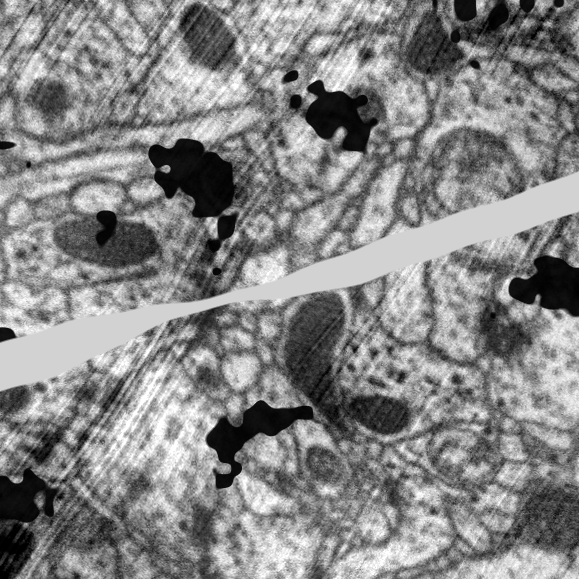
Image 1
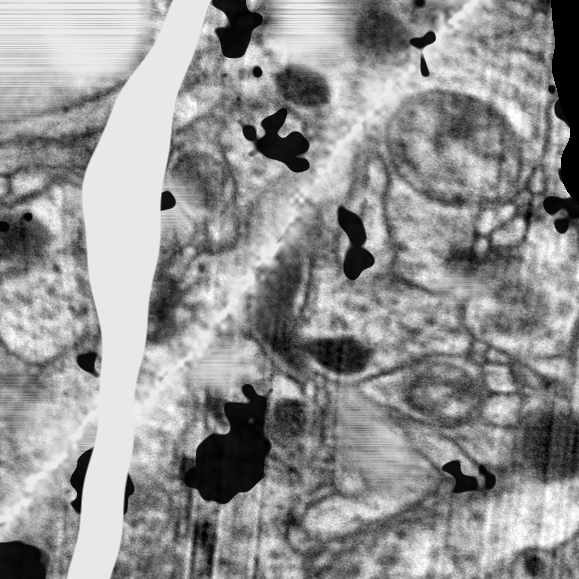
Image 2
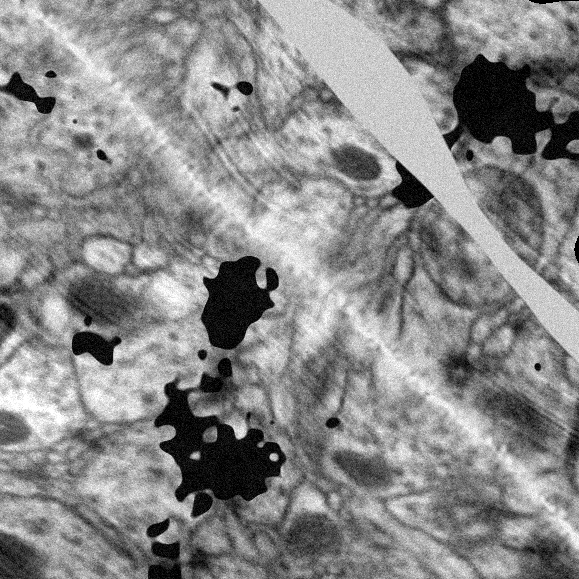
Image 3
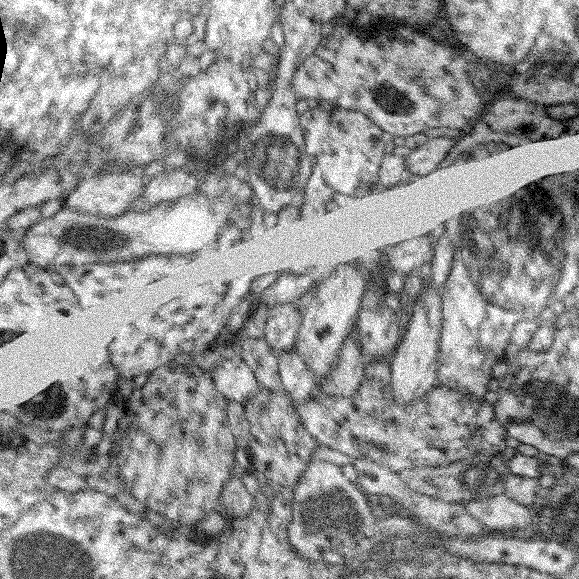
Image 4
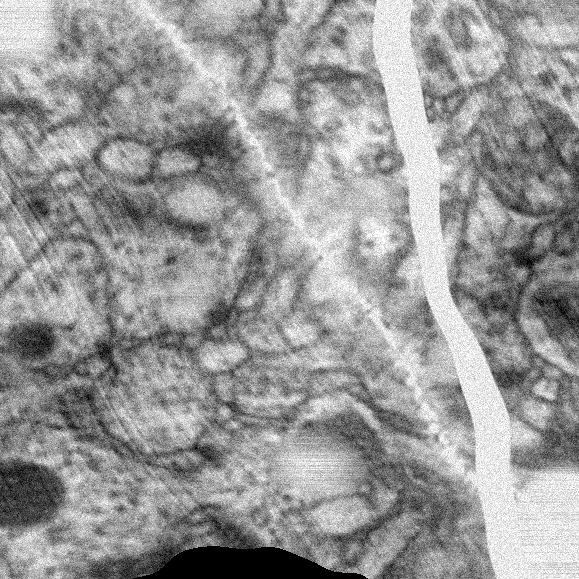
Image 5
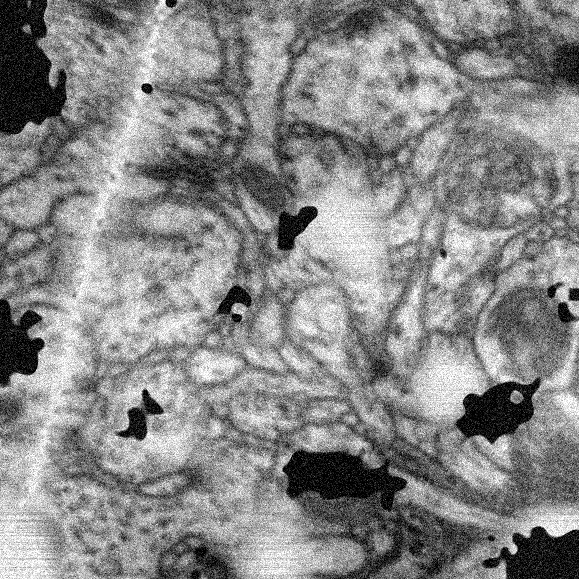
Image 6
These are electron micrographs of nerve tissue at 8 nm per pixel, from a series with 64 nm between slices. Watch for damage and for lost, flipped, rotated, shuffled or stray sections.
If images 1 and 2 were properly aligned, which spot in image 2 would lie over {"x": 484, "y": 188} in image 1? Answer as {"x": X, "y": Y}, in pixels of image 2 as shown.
{"x": 469, "y": 153}

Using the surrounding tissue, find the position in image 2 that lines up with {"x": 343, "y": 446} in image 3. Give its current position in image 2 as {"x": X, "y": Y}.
{"x": 312, "y": 336}

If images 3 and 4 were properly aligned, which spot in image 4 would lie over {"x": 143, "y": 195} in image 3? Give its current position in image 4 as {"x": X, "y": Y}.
{"x": 170, "y": 112}

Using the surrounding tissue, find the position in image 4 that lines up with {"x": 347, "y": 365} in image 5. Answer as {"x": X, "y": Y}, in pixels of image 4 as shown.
{"x": 338, "y": 441}

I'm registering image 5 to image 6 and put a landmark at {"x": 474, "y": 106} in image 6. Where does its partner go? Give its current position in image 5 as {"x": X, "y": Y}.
{"x": 519, "y": 75}

